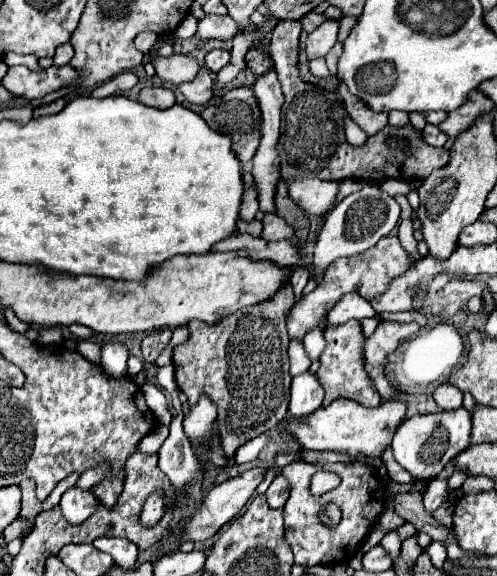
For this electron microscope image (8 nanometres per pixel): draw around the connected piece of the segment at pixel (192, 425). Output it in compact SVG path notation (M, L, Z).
M201 396L201 400L185 416L183 430L189 438L201 438L209 444L213 422L215 422L215 406L207 396Z

